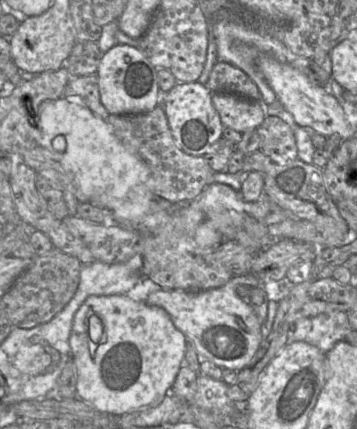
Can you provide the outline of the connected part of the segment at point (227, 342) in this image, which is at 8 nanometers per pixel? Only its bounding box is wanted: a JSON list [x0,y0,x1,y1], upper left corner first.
[146,273,264,371]

